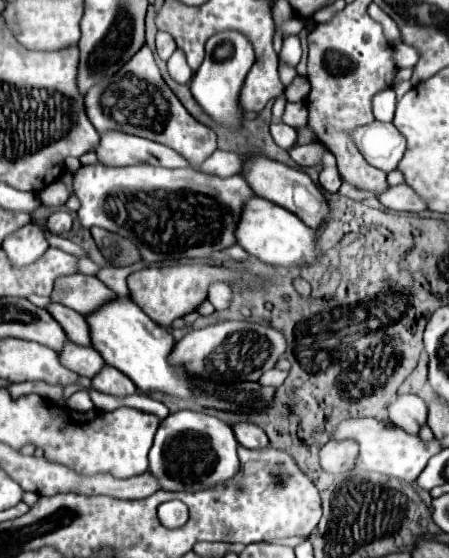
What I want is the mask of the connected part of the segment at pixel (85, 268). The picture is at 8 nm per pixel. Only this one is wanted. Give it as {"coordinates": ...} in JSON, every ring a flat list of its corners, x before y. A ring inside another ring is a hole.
{"coordinates":[[76,257,78,261,78,271,84,273,84,275,96,275,96,271,100,269,94,261,90,261,88,257]]}

